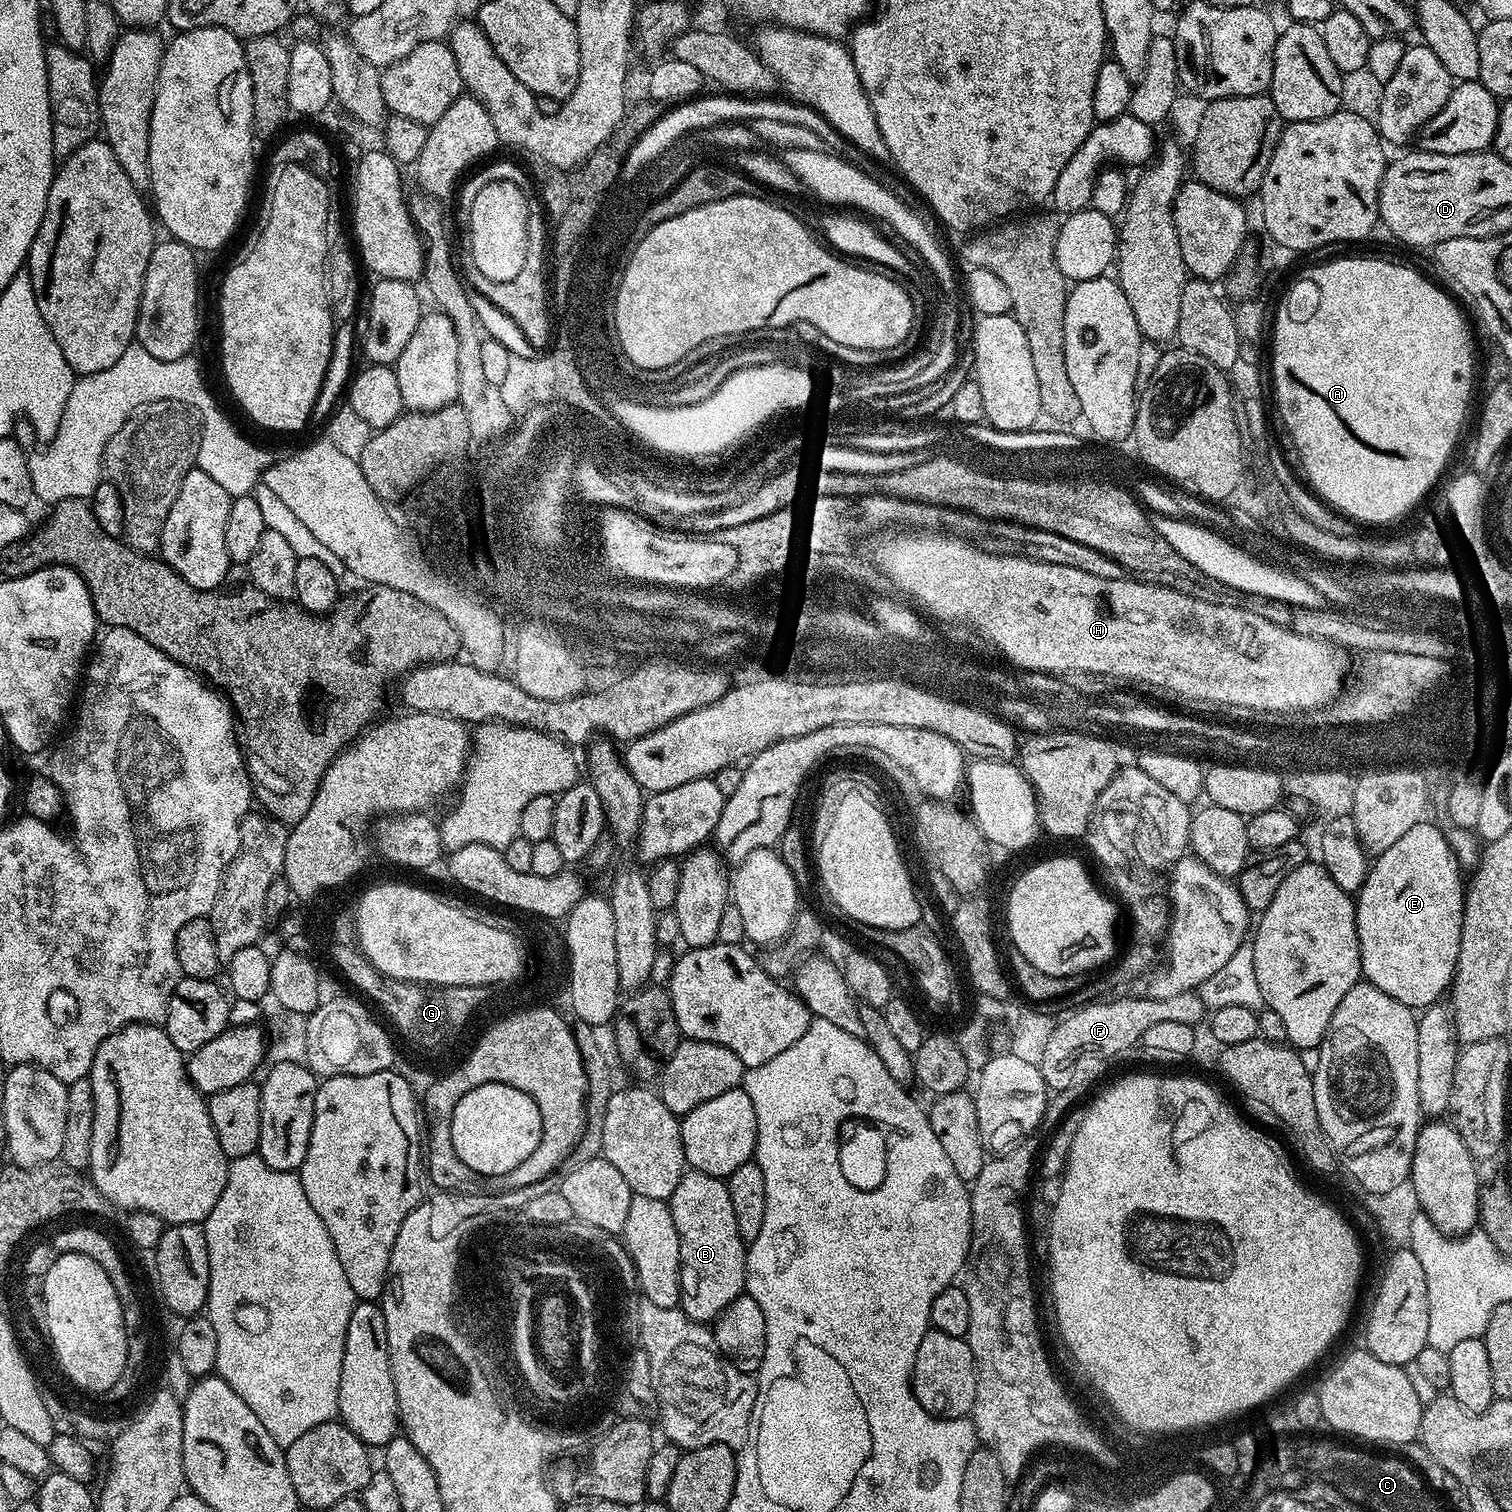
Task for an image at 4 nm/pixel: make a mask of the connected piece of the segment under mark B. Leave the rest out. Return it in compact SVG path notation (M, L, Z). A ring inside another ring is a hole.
M688 1170L667 1201L680 1243L678 1307L692 1320L715 1321L745 1291L746 1241L738 1234L730 1190L719 1176Z

